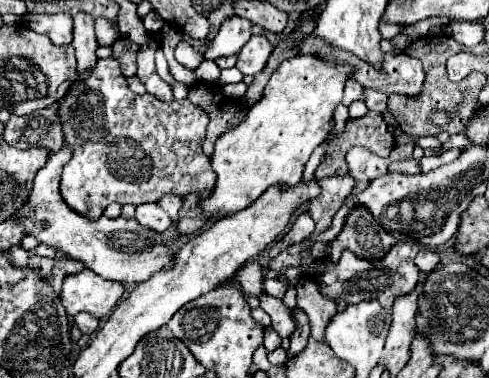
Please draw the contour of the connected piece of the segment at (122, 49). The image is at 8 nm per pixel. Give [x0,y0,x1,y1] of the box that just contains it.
[112,37,140,77]

